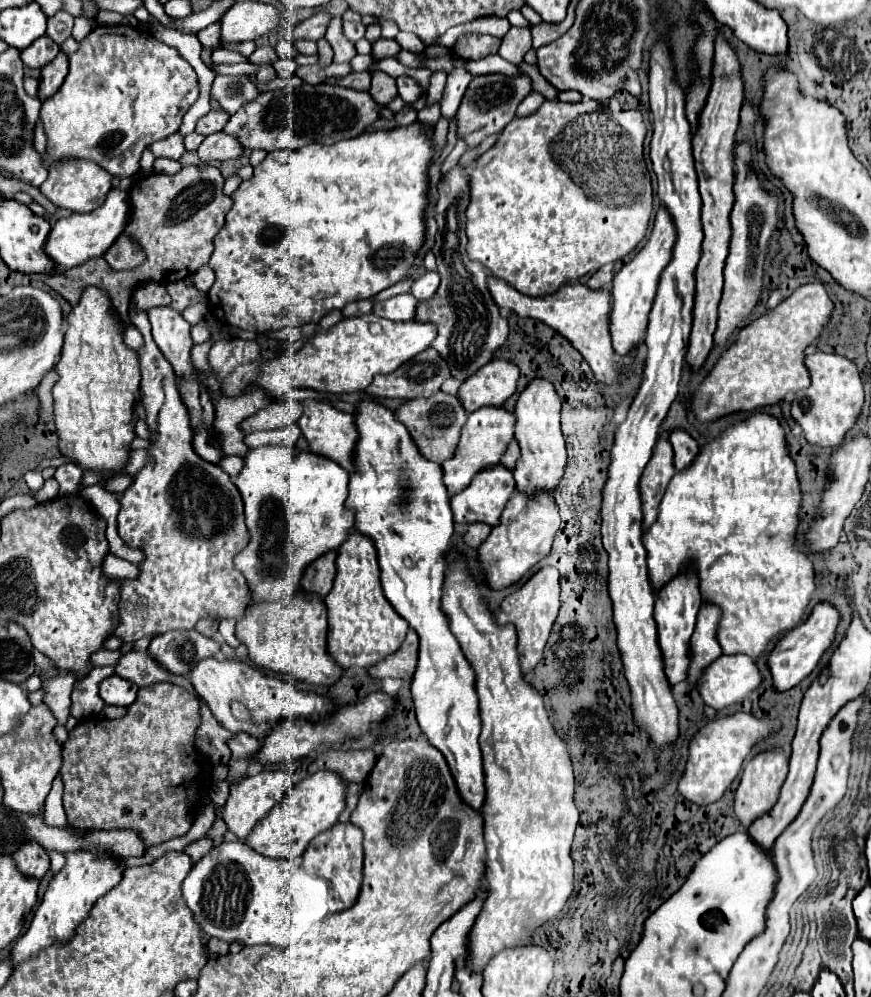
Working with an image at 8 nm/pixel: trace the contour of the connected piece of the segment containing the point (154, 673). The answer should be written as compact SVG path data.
M130 651L130 653L122 655L120 661L114 665L114 673L116 673L118 677L122 677L122 679L128 679L128 681L136 683L138 687L146 687L146 685L160 683L160 681L172 681L172 683L182 685L184 689L190 689L190 691L194 693L194 689L192 689L190 681L186 681L186 677L180 677L180 679L178 679L178 677L170 677L164 669L158 669L158 665L154 665L154 661L150 661L150 657L146 657L146 651L144 651L144 653L140 653L140 651Z

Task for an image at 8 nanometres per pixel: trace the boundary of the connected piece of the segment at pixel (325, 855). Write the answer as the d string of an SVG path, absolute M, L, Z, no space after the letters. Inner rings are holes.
M338 823L326 829L326 833L320 833L310 841L304 855L296 859L306 873L316 875L328 883L328 889L332 893L330 899L330 911L344 911L350 909L356 903L360 885L362 885L362 863L364 863L364 849L362 849L364 831L358 829L352 823Z

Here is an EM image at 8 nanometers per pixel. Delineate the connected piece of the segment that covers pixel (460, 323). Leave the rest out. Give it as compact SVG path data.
M462 165L452 167L438 183L438 201L434 207L434 219L438 221L438 233L434 243L434 255L438 263L438 273L442 285L438 293L418 305L416 319L430 321L438 325L438 337L434 339L434 349L446 357L452 377L464 381L476 373L482 365L492 359L492 351L498 349L508 337L508 321L500 315L488 291L488 271L482 263L470 261L466 257L466 207L470 201L470 179Z

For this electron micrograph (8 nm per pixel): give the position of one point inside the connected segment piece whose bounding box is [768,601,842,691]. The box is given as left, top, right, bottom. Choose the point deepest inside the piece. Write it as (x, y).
(795, 657)

